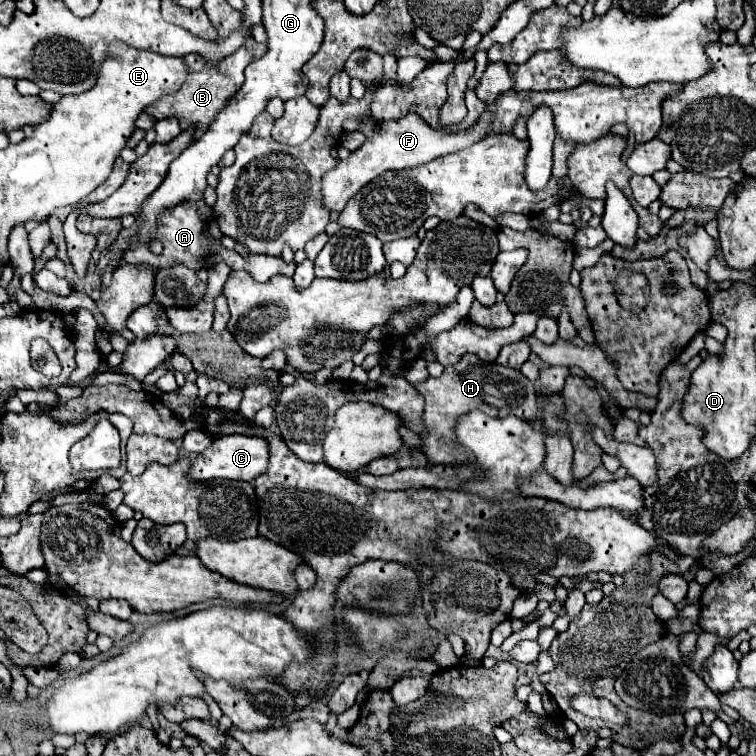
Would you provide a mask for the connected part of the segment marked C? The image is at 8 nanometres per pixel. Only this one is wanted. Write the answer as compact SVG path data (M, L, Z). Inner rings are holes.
M224 435L214 439L214 443L198 455L192 463L190 479L194 481L210 481L210 479L236 479L236 481L252 481L266 471L268 465L268 441L264 437L254 435Z

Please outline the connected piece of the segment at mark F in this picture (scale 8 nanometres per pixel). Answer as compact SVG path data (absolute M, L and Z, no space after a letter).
M484 111L474 127L470 127L466 131L456 131L456 133L448 131L448 129L434 129L416 113L408 113L406 117L396 119L396 121L380 123L374 129L374 135L370 139L366 139L366 143L360 149L352 151L348 159L338 161L338 165L324 175L324 179L322 179L324 205L330 211L342 211L346 207L348 199L352 199L366 183L370 183L384 171L410 169L410 167L434 161L438 157L456 153L460 149L466 149L466 147L478 143L480 139L484 139L488 135L490 119L492 119L492 113Z

